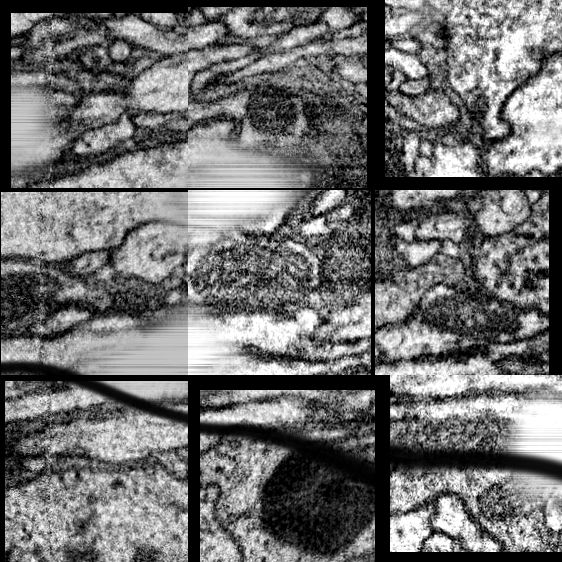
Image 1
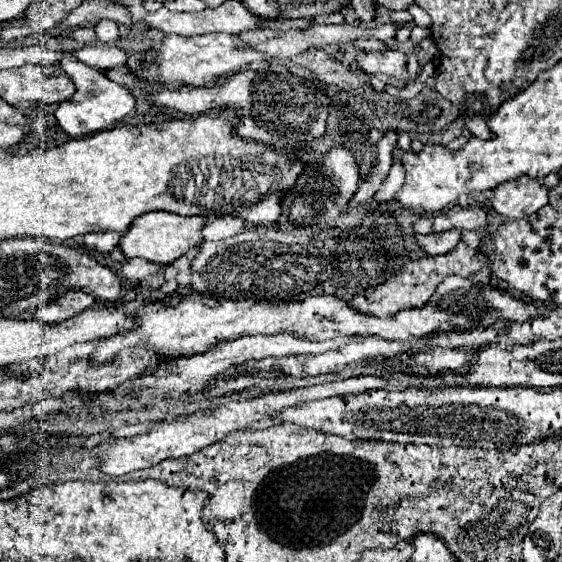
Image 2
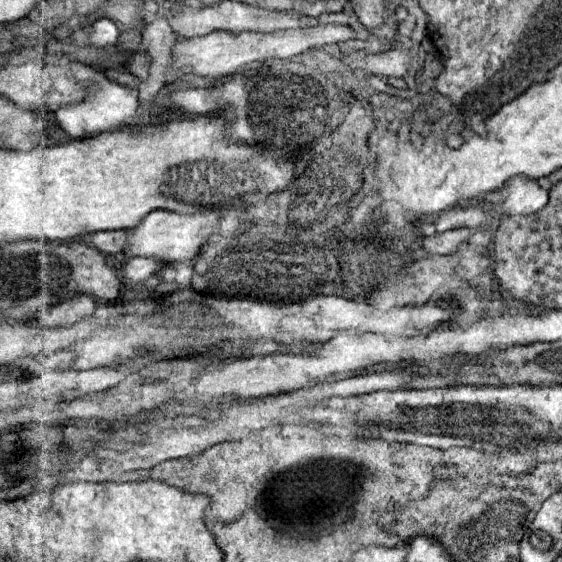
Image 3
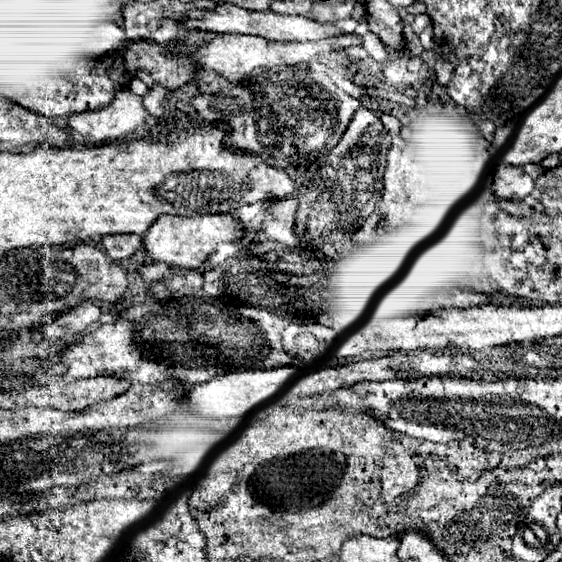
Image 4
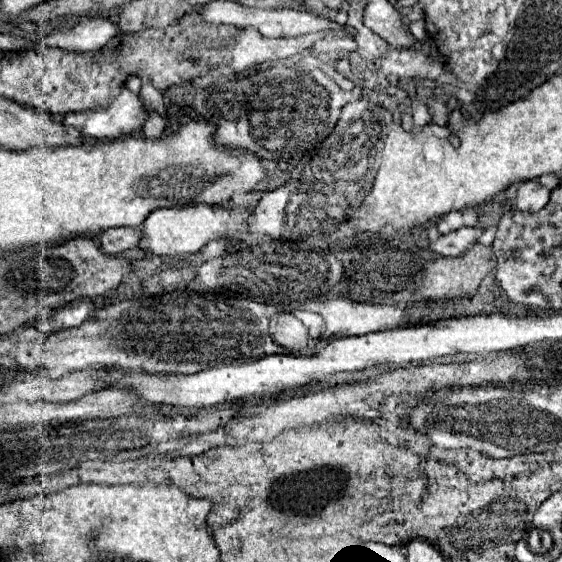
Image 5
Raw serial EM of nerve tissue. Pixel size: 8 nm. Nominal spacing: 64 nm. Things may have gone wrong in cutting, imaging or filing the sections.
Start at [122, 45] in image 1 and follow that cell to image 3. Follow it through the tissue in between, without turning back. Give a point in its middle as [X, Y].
[105, 34]

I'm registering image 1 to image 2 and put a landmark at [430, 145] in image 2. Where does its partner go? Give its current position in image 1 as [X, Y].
[439, 140]

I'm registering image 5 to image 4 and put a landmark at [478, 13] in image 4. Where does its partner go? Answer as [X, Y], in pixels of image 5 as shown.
[472, 7]

